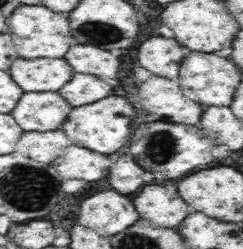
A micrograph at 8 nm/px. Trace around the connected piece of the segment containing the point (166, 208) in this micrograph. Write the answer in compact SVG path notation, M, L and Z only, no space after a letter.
M149 185L135 197L139 215L157 227L175 227L189 215L189 205L177 195L175 185Z

